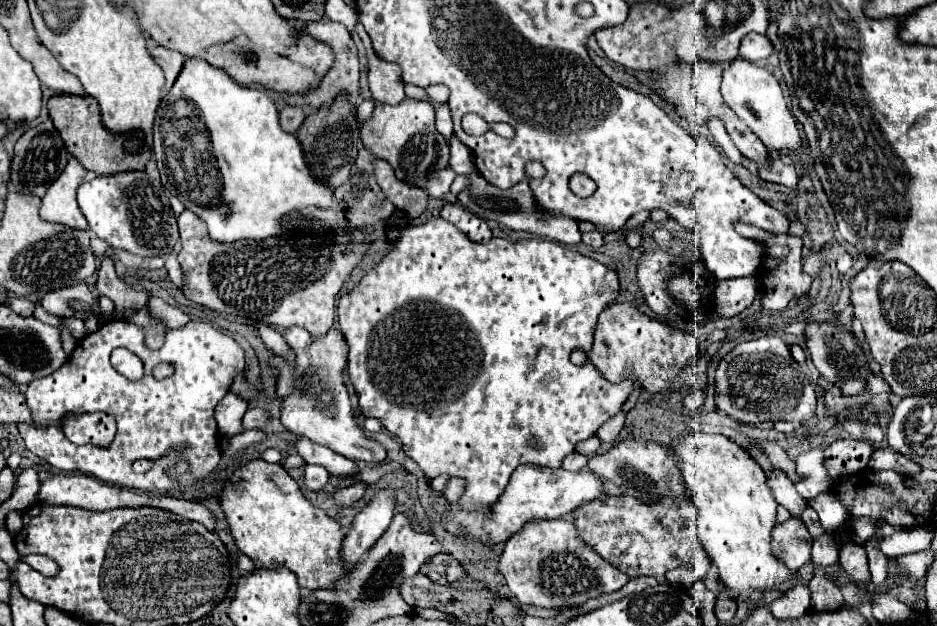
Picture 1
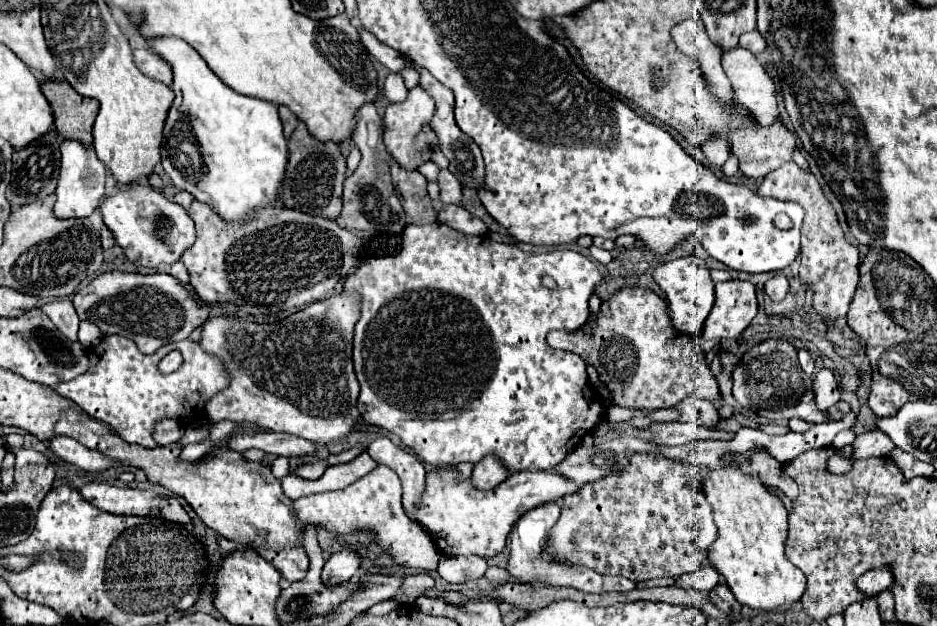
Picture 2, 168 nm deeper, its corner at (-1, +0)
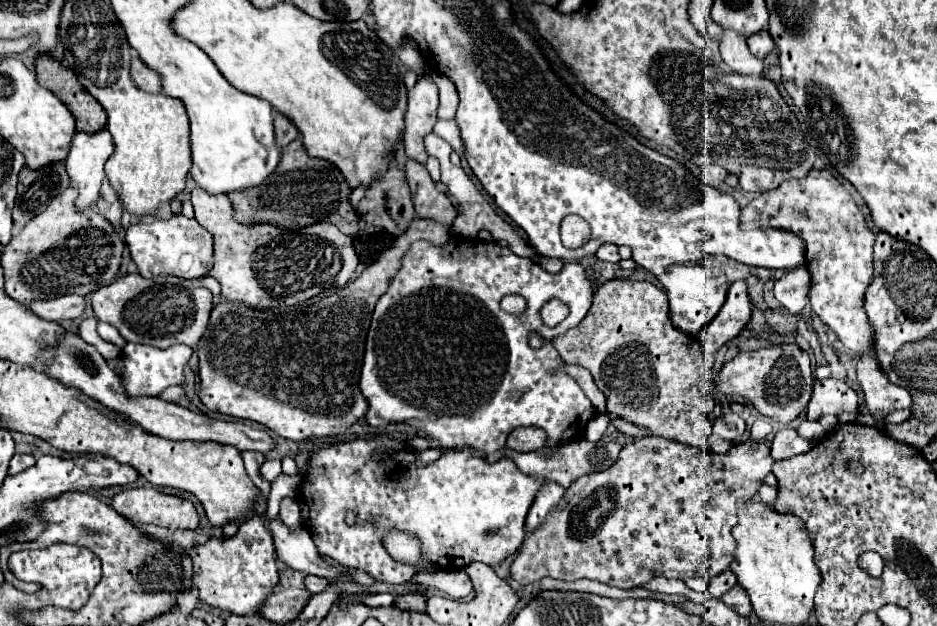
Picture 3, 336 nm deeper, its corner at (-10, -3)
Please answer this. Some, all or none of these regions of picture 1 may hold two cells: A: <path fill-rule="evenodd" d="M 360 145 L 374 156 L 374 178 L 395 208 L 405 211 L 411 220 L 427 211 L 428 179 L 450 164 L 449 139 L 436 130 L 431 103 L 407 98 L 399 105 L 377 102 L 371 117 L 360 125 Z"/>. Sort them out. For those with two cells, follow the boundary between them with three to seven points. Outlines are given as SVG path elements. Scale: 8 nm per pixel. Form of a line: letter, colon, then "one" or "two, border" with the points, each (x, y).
A: two, border (375, 158), (385, 160), (397, 179), (414, 184), (425, 191)

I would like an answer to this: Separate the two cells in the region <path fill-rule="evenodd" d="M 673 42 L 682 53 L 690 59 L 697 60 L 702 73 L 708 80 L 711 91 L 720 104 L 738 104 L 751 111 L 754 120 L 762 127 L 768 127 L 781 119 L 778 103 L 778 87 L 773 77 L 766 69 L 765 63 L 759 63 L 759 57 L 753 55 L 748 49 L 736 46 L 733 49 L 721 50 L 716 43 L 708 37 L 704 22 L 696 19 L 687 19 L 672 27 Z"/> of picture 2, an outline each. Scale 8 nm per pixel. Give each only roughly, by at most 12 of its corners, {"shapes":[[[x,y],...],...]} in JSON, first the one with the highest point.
{"shapes":[[[704,22],[672,27],[673,42],[697,60],[720,104],[734,104],[722,50]],[[736,46],[722,66],[736,104],[768,127],[781,119],[778,87],[759,57]]]}

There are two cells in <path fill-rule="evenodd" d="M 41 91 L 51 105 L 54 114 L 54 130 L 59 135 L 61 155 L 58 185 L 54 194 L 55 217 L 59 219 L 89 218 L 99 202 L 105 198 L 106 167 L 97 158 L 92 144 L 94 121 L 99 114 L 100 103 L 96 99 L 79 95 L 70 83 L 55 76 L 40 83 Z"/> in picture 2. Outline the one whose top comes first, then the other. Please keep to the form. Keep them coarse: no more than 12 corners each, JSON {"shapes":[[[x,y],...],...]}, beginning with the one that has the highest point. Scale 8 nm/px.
{"shapes":[[[57,76],[41,82],[59,138],[92,144],[100,103]],[[61,139],[55,217],[89,218],[106,195],[93,144]]]}

